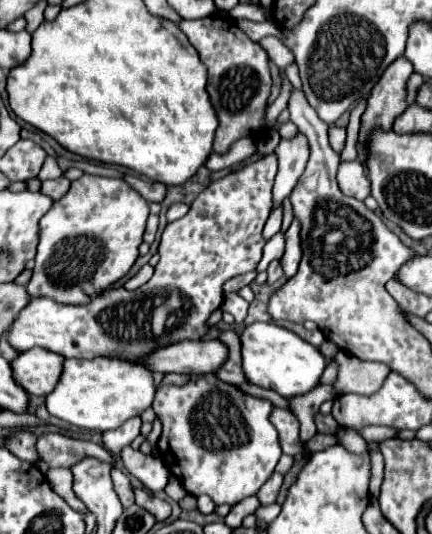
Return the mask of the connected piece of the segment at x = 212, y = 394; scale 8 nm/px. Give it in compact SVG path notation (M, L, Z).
M213 373L193 375L191 381L183 387L161 385L155 393L153 409L163 421L163 433L157 443L159 455L167 463L169 471L183 483L185 491L193 497L209 495L215 501L215 505L235 505L241 499L259 491L259 487L269 479L281 457L279 437L275 425L269 421L273 403L267 399L251 397L235 385L219 381Z

